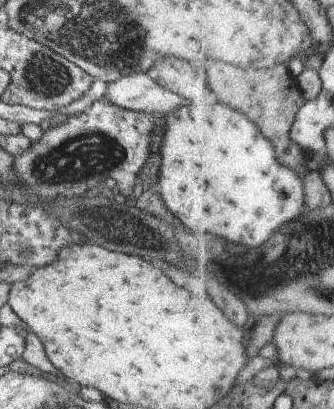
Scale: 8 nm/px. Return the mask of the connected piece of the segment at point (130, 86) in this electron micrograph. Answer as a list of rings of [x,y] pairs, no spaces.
[[[118,74],[107,84],[108,100],[120,108],[143,113],[166,114],[186,100],[158,86],[148,74]]]

